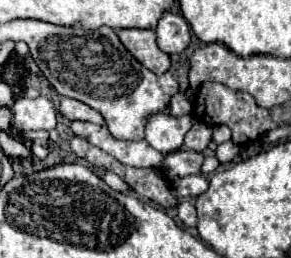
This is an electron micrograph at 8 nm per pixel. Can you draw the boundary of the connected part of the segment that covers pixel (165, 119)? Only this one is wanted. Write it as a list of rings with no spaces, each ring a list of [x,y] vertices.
[[[159,113],[157,117],[149,117],[149,125],[145,127],[145,141],[163,155],[175,153],[183,147],[183,137],[191,125],[191,115],[169,117],[169,113]]]

